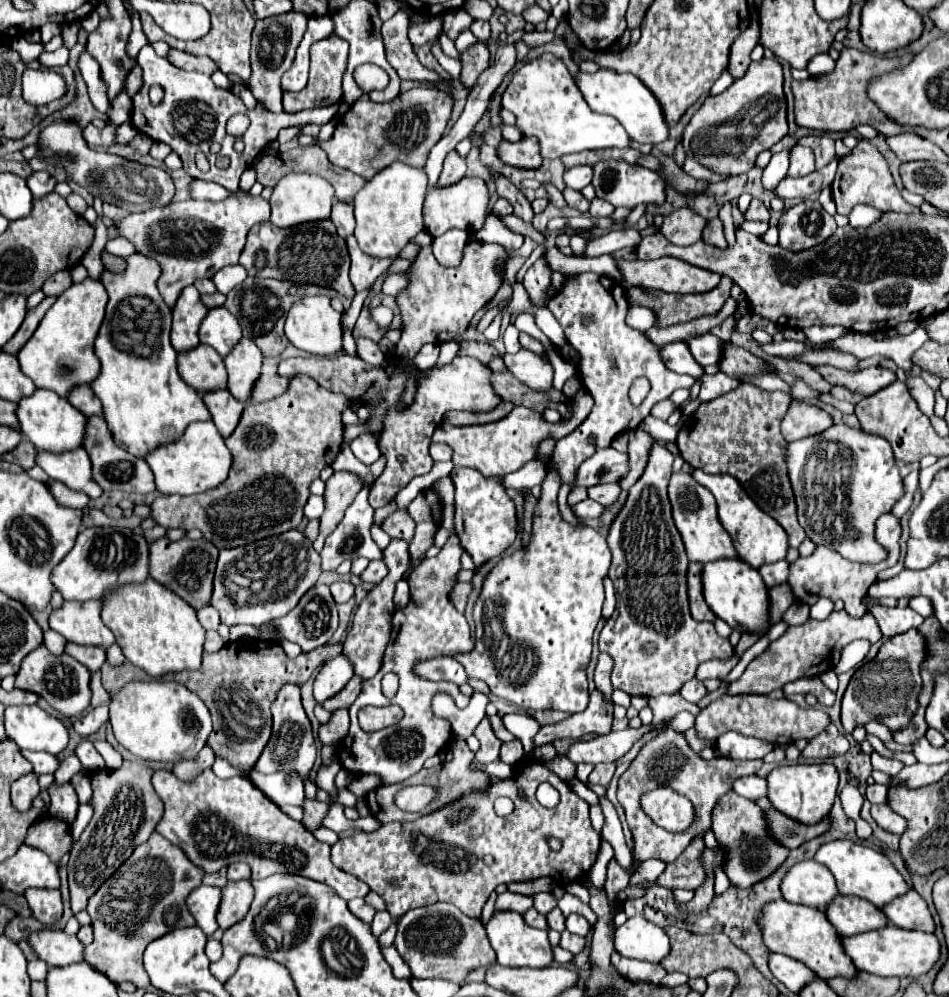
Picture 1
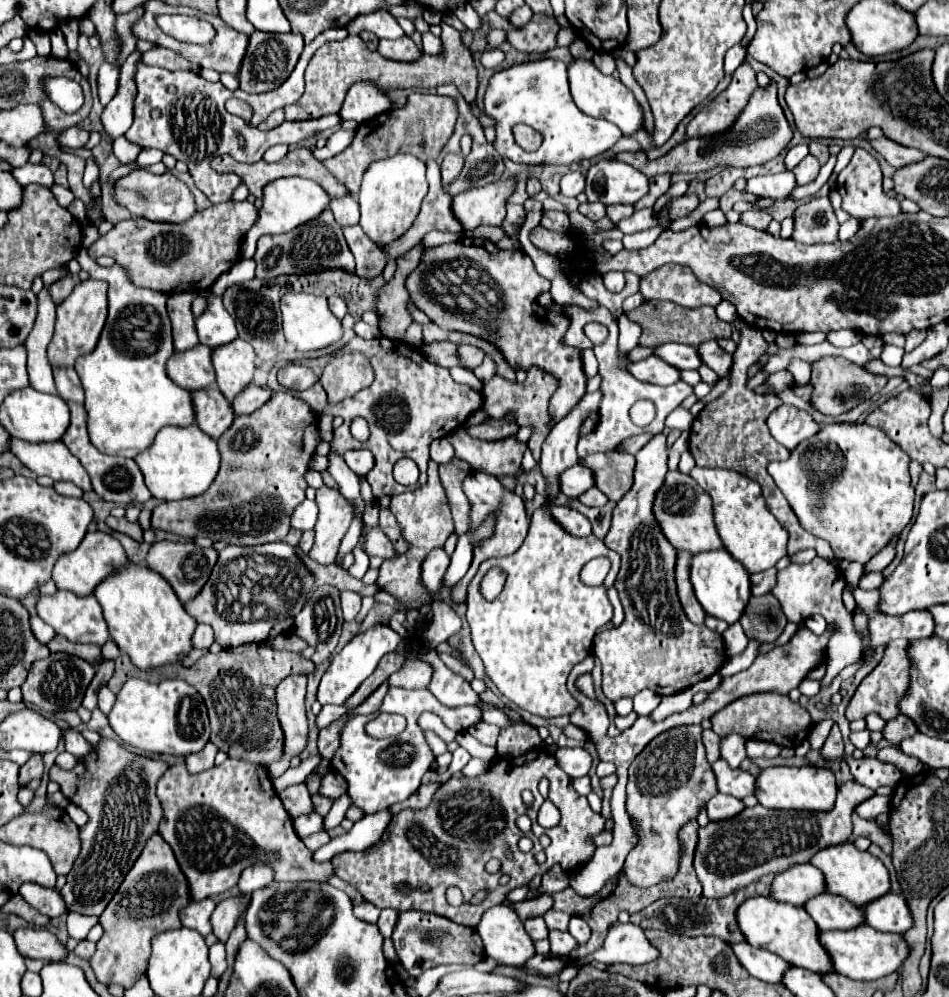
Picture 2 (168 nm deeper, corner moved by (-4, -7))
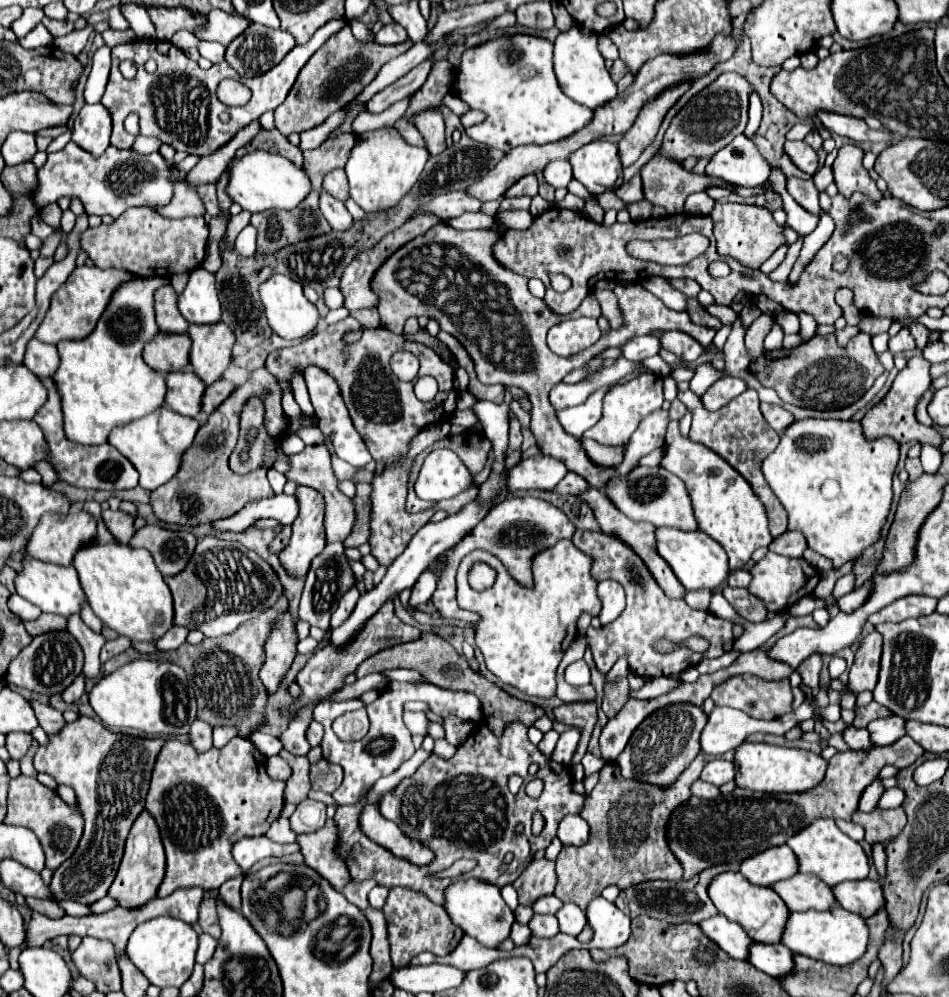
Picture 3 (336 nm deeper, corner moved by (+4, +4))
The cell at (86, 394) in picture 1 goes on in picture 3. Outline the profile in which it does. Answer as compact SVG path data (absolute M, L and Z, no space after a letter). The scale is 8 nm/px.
M36 338L28 342L28 350L24 356L24 366L30 368L36 376L54 376L60 366L58 348L52 344L42 344Z

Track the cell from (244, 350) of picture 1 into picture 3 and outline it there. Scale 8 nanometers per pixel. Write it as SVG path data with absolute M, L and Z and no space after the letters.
M218 322L204 326L192 324L188 334L192 338L192 370L206 384L220 380L232 362L232 346L236 344L234 332L228 326L224 326L224 322Z

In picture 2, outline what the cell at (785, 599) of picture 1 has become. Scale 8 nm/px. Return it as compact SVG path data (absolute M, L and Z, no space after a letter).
M772 593L762 597L750 597L744 613L740 617L740 625L750 639L758 639L762 643L774 643L786 627L786 617L780 609L780 603Z

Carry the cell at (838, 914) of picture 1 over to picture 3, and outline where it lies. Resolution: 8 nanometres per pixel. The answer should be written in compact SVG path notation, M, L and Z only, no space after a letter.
M796 874L796 878L788 878L772 886L774 892L786 902L792 912L806 910L830 910L836 904L832 888L814 874Z

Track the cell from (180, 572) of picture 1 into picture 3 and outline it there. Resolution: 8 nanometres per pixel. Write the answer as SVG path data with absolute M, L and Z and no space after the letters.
M154 524L140 528L130 540L132 548L146 548L152 554L162 576L180 574L194 554L196 544L196 536L186 530L166 530Z

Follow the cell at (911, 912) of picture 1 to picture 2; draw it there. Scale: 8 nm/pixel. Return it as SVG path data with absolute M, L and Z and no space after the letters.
M886 893L862 907L866 923L876 931L904 933L912 927L912 917L902 895Z

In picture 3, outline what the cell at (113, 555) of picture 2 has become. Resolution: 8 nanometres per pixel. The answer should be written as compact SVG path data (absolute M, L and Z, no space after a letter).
M84 510L76 512L76 514L68 514L64 518L54 516L54 514L46 514L40 520L40 526L36 526L36 530L34 530L34 534L28 542L26 554L40 560L40 562L46 562L46 564L72 566L76 552L80 548L84 548L86 544L90 544L94 538L96 538L96 520L94 520L92 514L88 514Z

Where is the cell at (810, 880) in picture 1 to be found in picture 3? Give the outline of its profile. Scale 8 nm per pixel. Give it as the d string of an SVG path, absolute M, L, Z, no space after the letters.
M784 844L754 854L752 858L746 858L740 866L740 874L752 884L772 886L784 878L796 876L798 868L800 868L798 856Z

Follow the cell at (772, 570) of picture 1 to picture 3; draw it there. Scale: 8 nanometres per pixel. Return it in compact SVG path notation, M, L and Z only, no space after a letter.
M734 570L730 576L728 576L728 584L730 586L748 586L752 580L750 572L748 570Z

